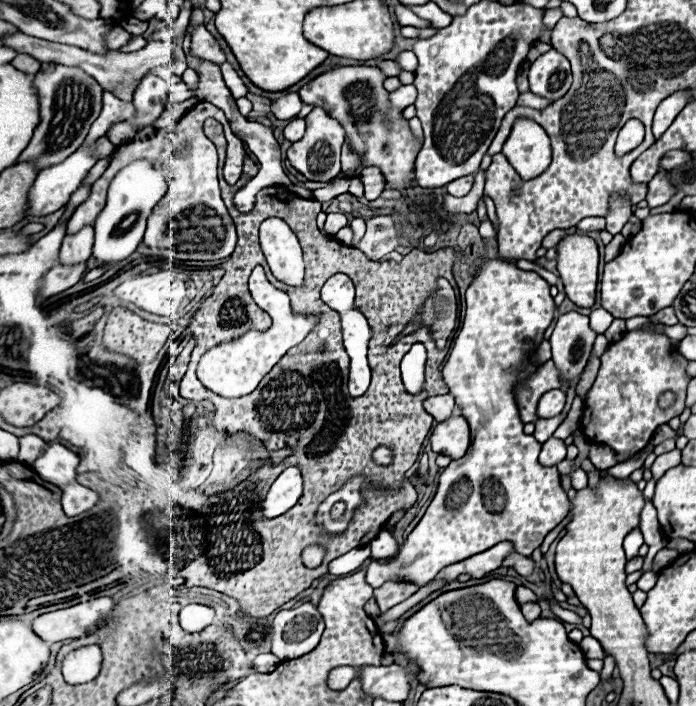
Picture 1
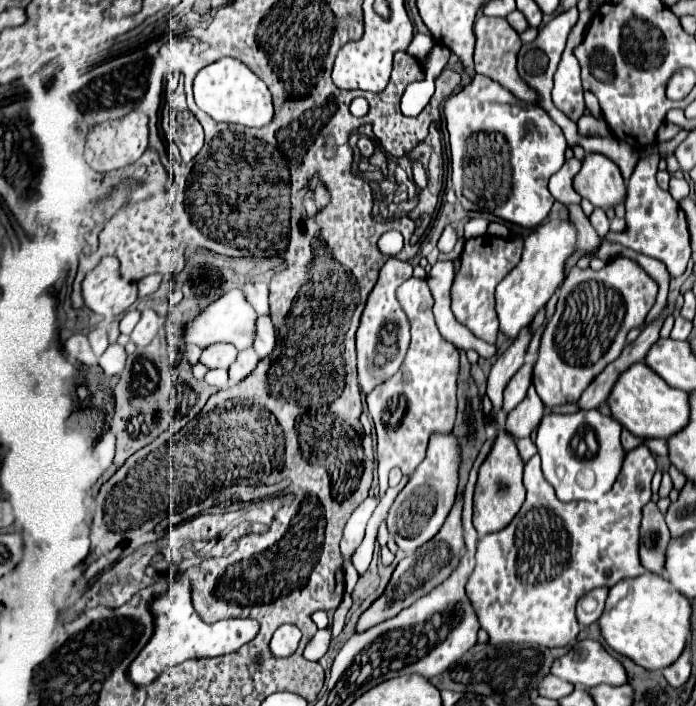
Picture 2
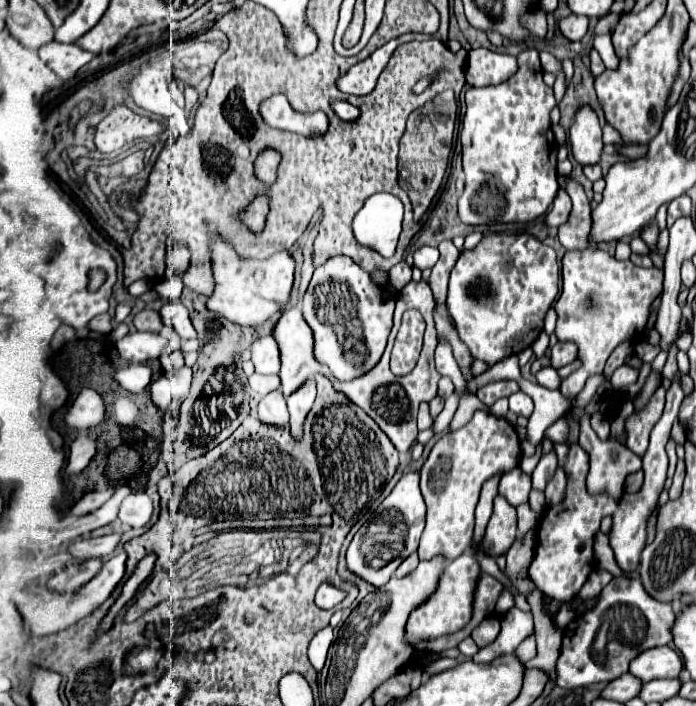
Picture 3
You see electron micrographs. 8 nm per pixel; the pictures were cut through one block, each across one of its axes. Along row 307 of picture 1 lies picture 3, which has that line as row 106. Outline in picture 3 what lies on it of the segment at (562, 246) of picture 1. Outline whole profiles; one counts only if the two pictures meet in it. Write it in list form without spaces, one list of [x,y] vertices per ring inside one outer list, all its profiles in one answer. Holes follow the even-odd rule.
[[[584,104],[574,114],[574,122],[570,126],[570,148],[572,156],[580,164],[598,164],[602,154],[602,128],[598,122],[598,114],[590,104]]]

